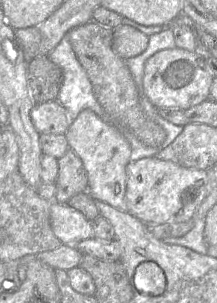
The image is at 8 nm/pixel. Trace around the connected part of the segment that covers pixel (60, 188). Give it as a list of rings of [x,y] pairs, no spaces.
[[[69,149],[58,159],[58,177],[54,201],[67,204],[76,194],[88,191],[88,178],[81,159]]]

